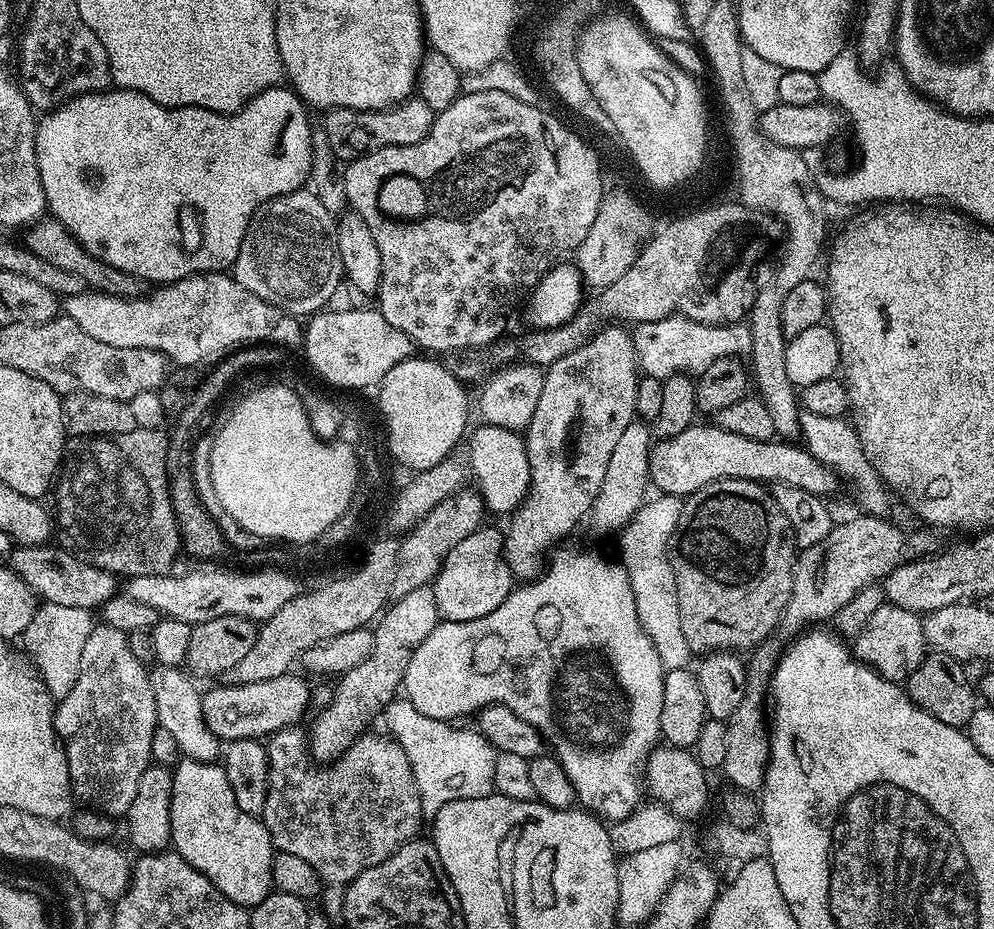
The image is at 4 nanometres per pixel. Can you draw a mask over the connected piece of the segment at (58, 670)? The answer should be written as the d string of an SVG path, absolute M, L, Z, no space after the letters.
M44 602L37 607L34 618L30 618L30 626L26 626L22 637L23 651L40 671L40 676L48 687L53 701L63 700L74 687L78 678L82 650L85 649L86 638L90 636L94 627L92 617L93 613L86 609Z

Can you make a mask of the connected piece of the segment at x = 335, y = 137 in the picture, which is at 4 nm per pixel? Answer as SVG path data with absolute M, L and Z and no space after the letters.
M409 98L400 104L393 104L391 108L333 108L325 111L323 116L324 141L328 143L333 154L345 162L357 160L374 150L390 146L414 146L414 142L422 142L422 138L430 134L430 126L436 121L436 113L419 98Z

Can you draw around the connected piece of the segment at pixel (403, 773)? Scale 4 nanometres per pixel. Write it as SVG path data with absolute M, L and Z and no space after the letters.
M283 728L267 737L268 785L262 819L276 852L294 854L310 862L325 885L346 886L358 878L358 874L386 862L386 858L390 858L390 854L397 852L406 841L417 839L419 832L416 831L425 814L414 782L414 770L410 770L410 762L397 740L373 734L357 737L342 755L325 763L328 764L325 768L315 768L305 729L301 728Z

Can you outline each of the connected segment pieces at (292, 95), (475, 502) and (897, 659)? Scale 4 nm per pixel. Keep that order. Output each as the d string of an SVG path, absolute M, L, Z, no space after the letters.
M288 86L262 90L243 108L231 114L194 106L167 108L146 98L143 92L135 92L129 88L113 87L103 92L87 92L81 96L73 96L47 114L41 115L36 126L36 161L47 211L55 220L62 222L62 226L91 256L118 270L126 270L126 274L136 276L142 282L148 283L149 280L149 285L152 286L172 284L175 280L199 272L222 272L231 269L238 258L240 239L246 234L256 208L276 196L301 191L309 183L312 175L314 125L308 121L307 111L309 112L309 109L304 101Z
M461 490L450 500L444 500L430 514L426 514L413 528L403 533L400 549L396 555L396 569L394 570L394 586L392 596L405 596L410 590L429 587L440 572L442 562L466 534L481 527L480 520L486 516L484 500L475 490Z
M886 602L874 610L874 615L866 621L866 626L862 626L850 647L857 660L869 664L882 678L907 681L908 676L918 670L926 655L923 619L915 612L902 610L902 606Z

